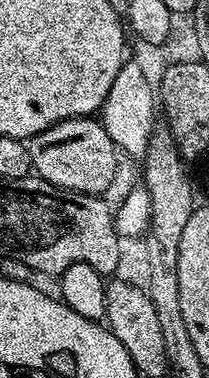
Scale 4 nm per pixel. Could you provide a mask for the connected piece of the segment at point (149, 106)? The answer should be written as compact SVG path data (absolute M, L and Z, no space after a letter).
M133 59L126 60L119 75L115 75L115 83L111 83L111 91L107 91L107 99L99 110L103 131L111 135L114 145L124 156L126 153L129 157L141 159L149 149L150 139L153 138L153 120L156 117L159 117L159 101L155 96L154 82L149 82L149 77L139 62Z

